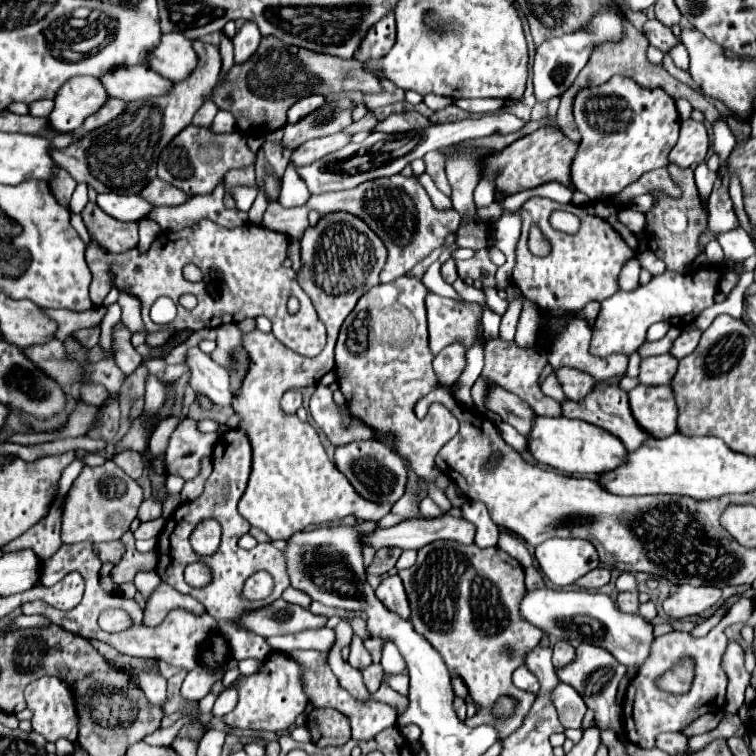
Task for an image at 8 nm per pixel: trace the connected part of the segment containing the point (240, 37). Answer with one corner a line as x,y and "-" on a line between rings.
246,22
234,36
234,60
246,62
246,58
250,58
250,54
254,54
254,50
258,48
260,38
262,36
256,22

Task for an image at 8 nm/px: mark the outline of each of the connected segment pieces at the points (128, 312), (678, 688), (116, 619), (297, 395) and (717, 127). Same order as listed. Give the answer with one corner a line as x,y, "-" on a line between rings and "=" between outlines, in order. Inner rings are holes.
122,292
120,298
118,298
118,304
122,308
122,324
132,332
142,332
142,334
148,334
142,318
140,318
140,300
136,300
134,296
=
684,658
680,664
676,664
674,668
666,670
658,680
658,688
664,692
672,692
672,694
684,694
690,690
694,680
694,660
692,658
=
104,610
98,618
98,624
106,632
120,632
132,626
132,620
124,610
=
290,390
282,396
282,410
288,414
294,414
302,406
302,392
300,390
=
718,120
718,122
712,126
712,132
714,132
714,150
716,150
716,154
720,156
720,164
728,164
726,158
728,158
730,152
734,150
736,138
734,138
734,134
730,132
730,128
726,126
726,122
722,122
722,120

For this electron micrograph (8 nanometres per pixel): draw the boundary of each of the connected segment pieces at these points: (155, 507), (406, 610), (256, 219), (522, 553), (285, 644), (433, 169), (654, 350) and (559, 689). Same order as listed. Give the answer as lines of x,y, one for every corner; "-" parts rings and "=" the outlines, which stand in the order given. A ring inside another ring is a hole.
148,498
138,508
140,522
148,522
148,520
154,520
154,518
160,518
160,516
162,516
162,502
156,502
154,498
=
388,576
376,590
376,598
400,618
410,618
411,609
402,580
398,576
=
260,190
252,207
248,211
248,220
251,224
260,225
268,202
264,191
=
502,530
502,532
500,532
498,548
502,548
502,550
504,550
506,554
510,554
512,558
516,558
524,568
532,564
532,556
530,556
530,552
526,550
524,542
522,542
518,536
514,536
514,534
506,532
506,530
=
330,628
318,630
304,630
286,636
272,636
266,640
272,650
294,650
294,648
316,648
316,650
330,650
334,644
334,632
=
436,152
436,154
426,154
424,158
426,162
426,172
430,174
430,178
434,180
436,188
442,190
446,196
450,196
450,184
446,180
446,172
444,172
444,154
442,152
=
671,326
671,329
668,331
667,335
661,340
655,342
645,341
638,350
641,359
648,356
668,353
674,340
680,335
680,333
680,328
676,329
674,326
=
560,682
550,692
550,700
554,702
554,706
558,710
558,718
564,728
580,728
582,726
582,720
586,714
586,704
584,704
582,696
570,684

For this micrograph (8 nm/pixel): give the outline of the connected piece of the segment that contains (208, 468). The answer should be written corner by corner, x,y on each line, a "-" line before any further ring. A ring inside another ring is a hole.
204,458
202,460
202,470
198,472
198,476
188,480
184,484
184,488
182,488
182,492
180,492
182,494
182,502
190,502
190,500
194,500
194,498
198,498
202,494
204,482
210,476
210,472
212,472
212,458

